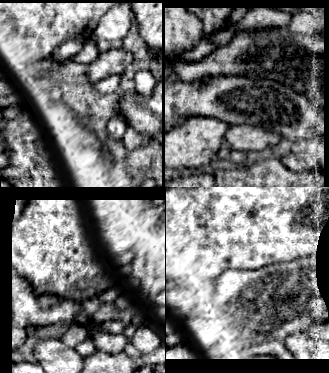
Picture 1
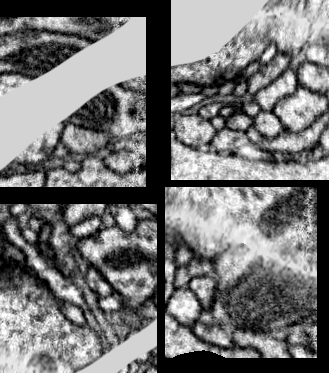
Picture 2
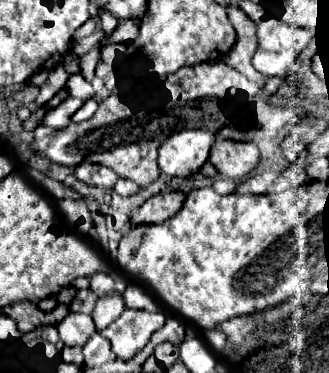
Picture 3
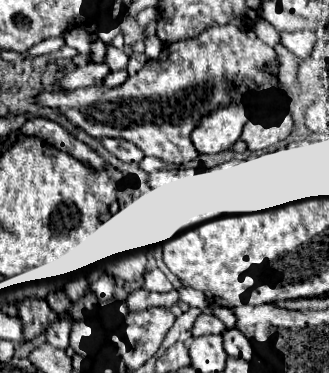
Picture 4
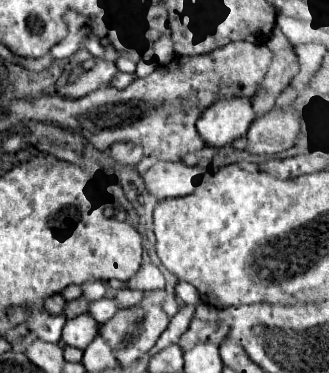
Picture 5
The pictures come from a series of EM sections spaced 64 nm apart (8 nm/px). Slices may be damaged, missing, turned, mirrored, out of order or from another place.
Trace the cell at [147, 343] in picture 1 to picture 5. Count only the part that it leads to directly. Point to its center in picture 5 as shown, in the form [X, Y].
[98, 358]

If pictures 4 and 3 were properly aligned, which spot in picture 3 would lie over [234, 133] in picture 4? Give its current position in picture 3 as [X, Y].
[200, 152]

